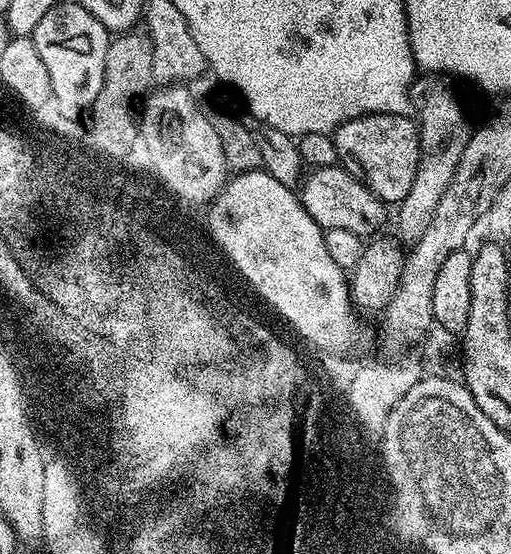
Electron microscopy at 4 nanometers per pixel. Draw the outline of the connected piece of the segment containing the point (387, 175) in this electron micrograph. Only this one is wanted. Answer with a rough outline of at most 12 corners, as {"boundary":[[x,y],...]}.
{"boundary":[[361,115],[332,132],[337,163],[399,205],[423,163],[416,118]]}

